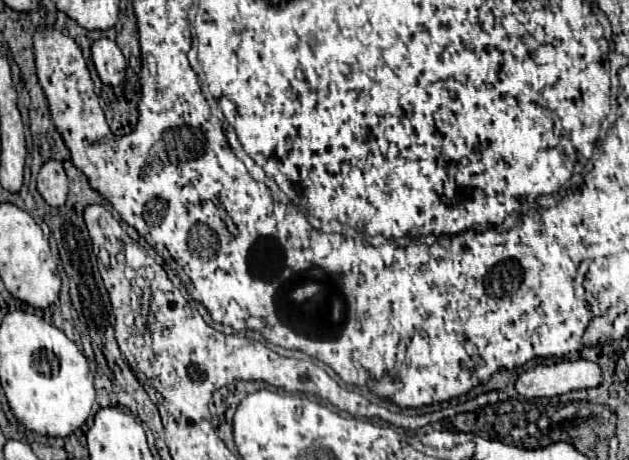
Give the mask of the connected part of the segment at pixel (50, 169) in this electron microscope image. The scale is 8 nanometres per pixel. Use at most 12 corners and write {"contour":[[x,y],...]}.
{"contour":[[48,160],[38,172],[38,192],[50,206],[64,206],[68,176]]}

